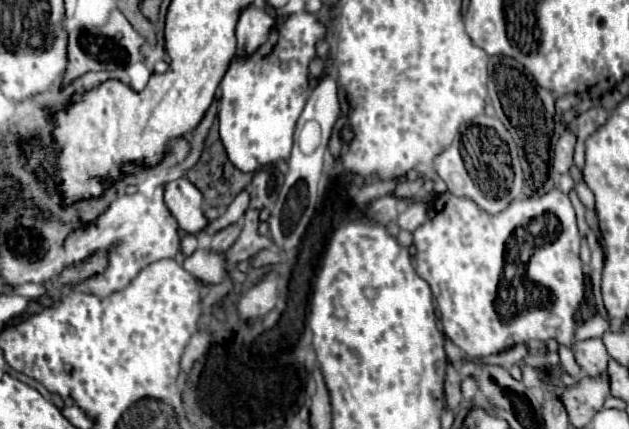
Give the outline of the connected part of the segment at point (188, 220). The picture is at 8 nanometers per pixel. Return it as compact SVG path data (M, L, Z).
M180 177L176 181L168 181L164 185L164 199L168 211L178 219L178 227L186 233L202 233L208 219L202 213L202 193L186 179Z

